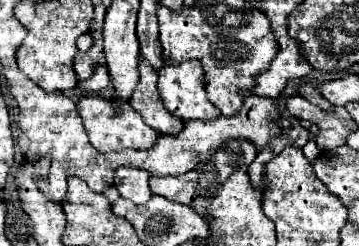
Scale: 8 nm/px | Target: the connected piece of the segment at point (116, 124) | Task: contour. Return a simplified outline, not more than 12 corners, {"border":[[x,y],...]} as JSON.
{"border":[[83,96],[77,110],[99,152],[151,150],[159,134],[139,112]]}

